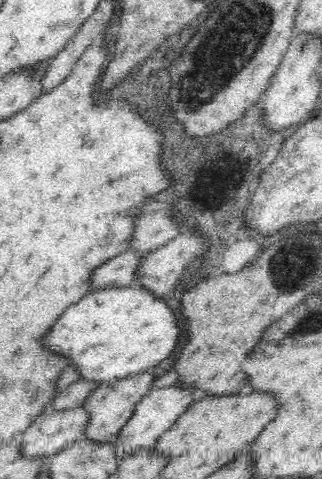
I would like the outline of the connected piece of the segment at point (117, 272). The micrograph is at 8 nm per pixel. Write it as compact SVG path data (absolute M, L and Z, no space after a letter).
M124 250L106 259L91 270L88 281L90 290L120 288L134 285L133 270L144 254Z

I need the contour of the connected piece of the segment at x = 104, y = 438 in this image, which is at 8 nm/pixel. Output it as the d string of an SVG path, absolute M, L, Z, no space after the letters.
M149 370L128 376L118 382L104 382L104 384L94 387L87 394L88 398L81 404L82 411L88 415L88 424L86 424L83 438L94 443L113 443L118 438L120 428L134 414L137 404L152 390L154 380L155 378Z

